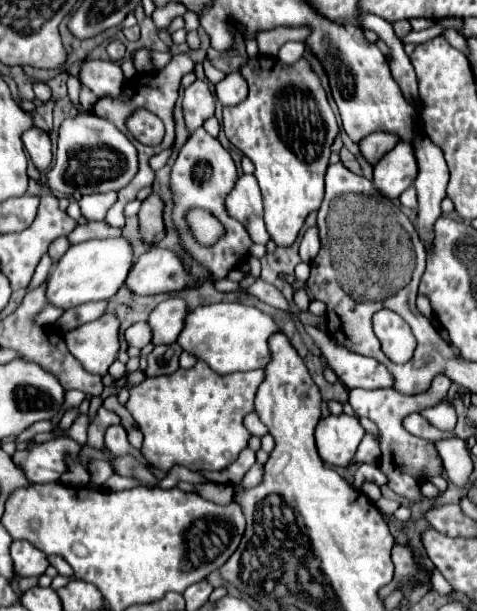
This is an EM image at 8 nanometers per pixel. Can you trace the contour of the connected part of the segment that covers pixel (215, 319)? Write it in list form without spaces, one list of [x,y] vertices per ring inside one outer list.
[[[227,302],[205,304],[187,314],[185,326],[179,334],[179,346],[195,358],[207,362],[217,374],[245,372],[263,368],[269,362],[267,338],[273,332],[279,332],[273,318],[253,306]]]

